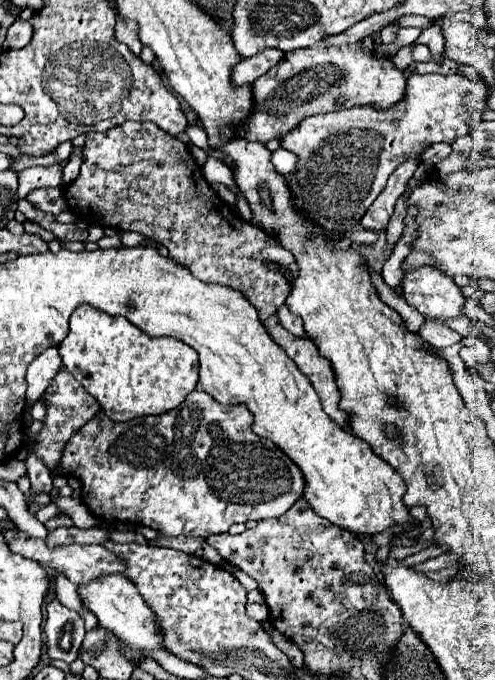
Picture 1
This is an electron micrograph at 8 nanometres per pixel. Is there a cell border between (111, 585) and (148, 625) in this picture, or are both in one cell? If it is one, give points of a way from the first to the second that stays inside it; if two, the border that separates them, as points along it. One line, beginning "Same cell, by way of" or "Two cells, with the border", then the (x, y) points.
Same cell, by way of (111, 592), (123, 605), (134, 624), (145, 632)

